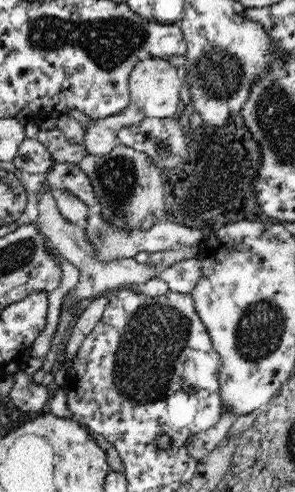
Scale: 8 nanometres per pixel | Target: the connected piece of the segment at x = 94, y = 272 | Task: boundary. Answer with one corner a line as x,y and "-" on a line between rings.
41,184
40,187
38,189
38,198
39,198
39,202
38,202
38,211
39,211
39,229
41,229
41,233
45,235
47,242
50,244
50,246
52,246
53,248
55,248
60,255
62,255
62,257
64,257
64,259
67,259
70,263
72,263
72,265
76,266
79,270
79,282
77,283
76,287
73,289
73,295
75,295
75,297
77,297
77,299
82,299
83,301
90,301
92,298
97,297
99,295
104,295
105,292
108,291
116,291
116,289
118,287
120,287
120,285
128,285
132,284
134,286
140,286
143,283
146,283
149,279
154,279
154,278
160,278
159,277
159,273
162,271
162,268
160,269
159,266
156,265
151,265
148,263
138,263
136,262
136,260
132,257
120,257
118,259
110,259
110,261
103,261
103,259
99,259
99,255
97,255
97,251
96,248
94,248
94,246
92,246
92,244
90,244
90,240
87,238
86,235
86,230
85,230
85,226
84,224
74,224
74,223
70,223
68,222
68,220
64,220
64,217
60,216
60,212
58,212
58,208
56,205
56,198
54,197
54,195
50,194
50,190
46,190
46,188
41,188

